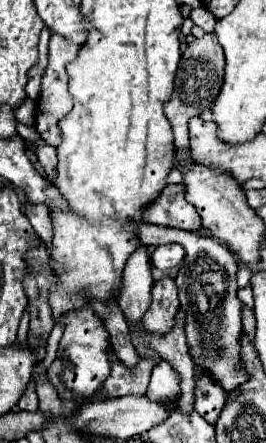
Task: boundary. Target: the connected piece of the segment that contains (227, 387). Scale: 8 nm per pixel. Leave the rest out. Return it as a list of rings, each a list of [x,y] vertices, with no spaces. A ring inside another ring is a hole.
[[[139,224],[137,226],[141,244],[167,244],[177,242],[185,248],[183,276],[177,276],[179,300],[185,312],[185,336],[189,354],[195,360],[195,366],[207,372],[229,396],[237,396],[239,388],[249,380],[249,374],[241,360],[241,344],[239,336],[243,334],[241,324],[241,308],[243,302],[237,298],[237,270],[239,262],[235,254],[219,240],[211,236],[201,236],[187,230],[163,228],[155,224]]]

